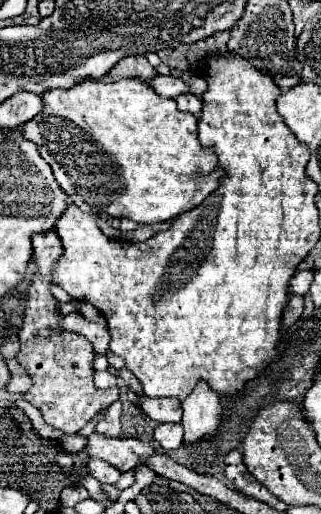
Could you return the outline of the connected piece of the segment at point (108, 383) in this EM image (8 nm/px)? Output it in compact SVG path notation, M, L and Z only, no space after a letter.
M102 371L94 375L94 383L100 389L110 389L110 387L116 387L116 377L110 371Z

